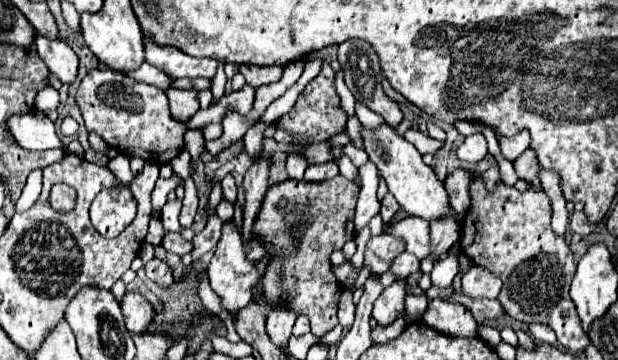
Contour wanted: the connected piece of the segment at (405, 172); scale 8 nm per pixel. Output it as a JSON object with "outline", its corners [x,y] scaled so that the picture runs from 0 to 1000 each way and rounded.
{"outline":[[[628,344],[615,350],[615,361],[583,361],[589,417],[595,422],[595,439],[608,456],[612,489],[625,500],[628,533],[641,550],[647,578],[657,594],[680,600],[686,611],[706,611],[722,594],[731,594],[731,578],[725,572],[725,539],[718,528],[718,511],[706,494],[702,472],[683,450],[680,422],[650,378],[644,378]]]}

